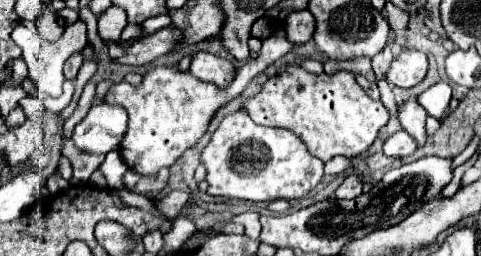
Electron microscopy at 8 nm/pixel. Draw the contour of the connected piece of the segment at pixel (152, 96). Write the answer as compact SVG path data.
M283 28L275 30L269 38L263 40L263 48L259 50L259 56L243 64L231 86L225 90L217 90L217 86L209 82L201 82L189 72L177 70L175 66L157 66L149 70L143 76L143 84L139 88L133 88L127 82L119 82L111 86L105 102L117 102L129 112L129 128L121 142L121 154L127 166L141 176L157 176L161 168L173 166L177 158L205 134L219 106L239 96L259 72L263 72L269 64L289 54L293 48L295 46L287 40L285 30Z

